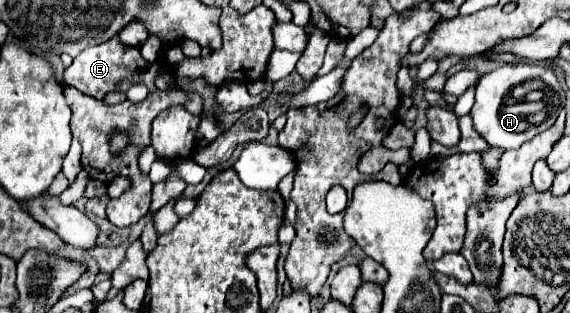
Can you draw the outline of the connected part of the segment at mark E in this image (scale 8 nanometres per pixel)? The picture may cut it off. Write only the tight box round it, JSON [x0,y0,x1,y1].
[64,36,144,98]

